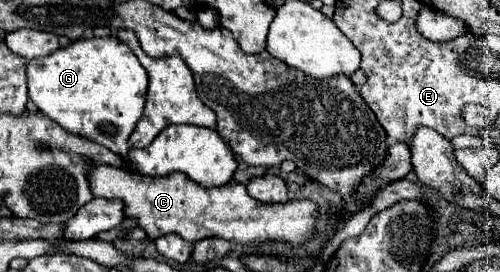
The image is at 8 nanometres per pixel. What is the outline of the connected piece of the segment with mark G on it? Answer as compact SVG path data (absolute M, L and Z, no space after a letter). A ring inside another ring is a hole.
M117 37L79 39L41 61L29 61L27 85L29 99L51 121L125 157L129 135L143 115L147 73L123 41Z

